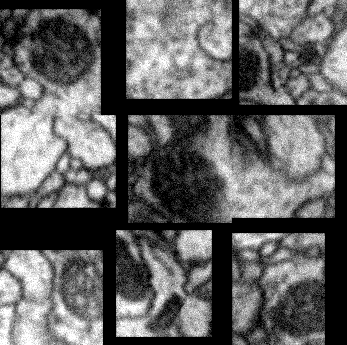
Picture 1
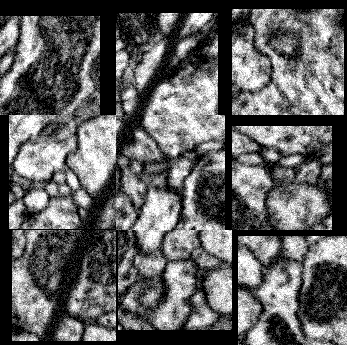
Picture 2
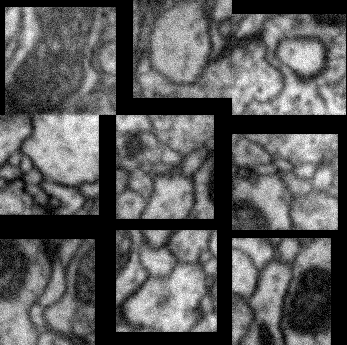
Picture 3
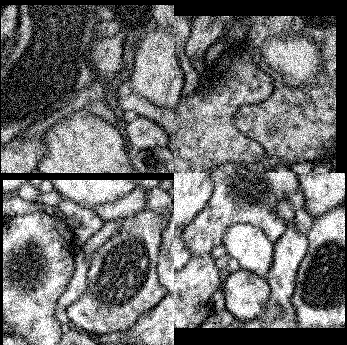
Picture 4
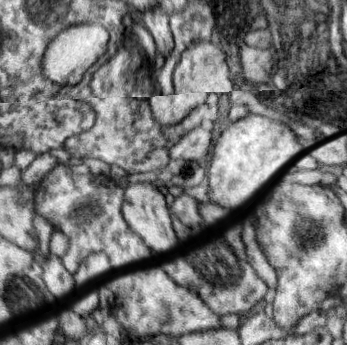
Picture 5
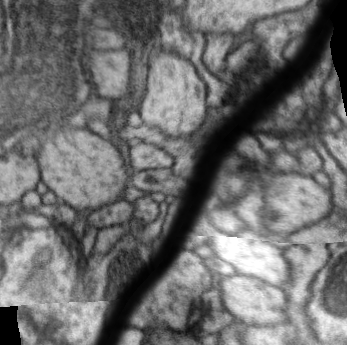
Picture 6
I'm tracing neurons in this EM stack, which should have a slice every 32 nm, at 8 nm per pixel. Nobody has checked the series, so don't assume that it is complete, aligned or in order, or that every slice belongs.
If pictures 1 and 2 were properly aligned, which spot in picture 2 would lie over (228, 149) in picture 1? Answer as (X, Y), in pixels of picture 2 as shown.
(18, 51)

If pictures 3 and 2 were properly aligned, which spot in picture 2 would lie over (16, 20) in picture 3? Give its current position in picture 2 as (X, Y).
(17, 34)

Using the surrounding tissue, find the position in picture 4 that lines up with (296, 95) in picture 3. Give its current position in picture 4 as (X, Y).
(285, 98)

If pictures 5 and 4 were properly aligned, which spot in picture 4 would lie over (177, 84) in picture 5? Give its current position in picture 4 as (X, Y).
(178, 86)

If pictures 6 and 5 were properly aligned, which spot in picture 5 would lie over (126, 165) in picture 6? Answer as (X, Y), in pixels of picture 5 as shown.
(212, 153)

